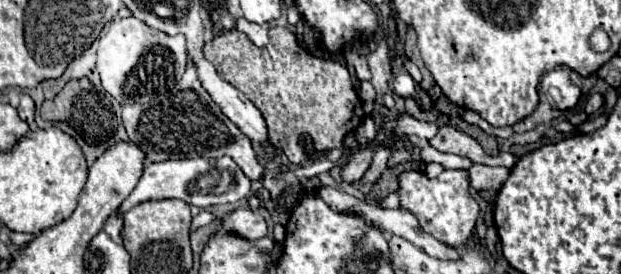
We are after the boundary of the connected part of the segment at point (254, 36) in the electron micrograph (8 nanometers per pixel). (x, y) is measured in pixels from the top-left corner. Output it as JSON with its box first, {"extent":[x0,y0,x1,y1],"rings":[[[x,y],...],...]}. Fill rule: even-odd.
{"extent":[237,19,269,47],"rings":[[[237,19],[237,31],[245,33],[247,39],[251,43],[255,43],[257,47],[265,47],[269,37],[267,37],[267,27],[265,25],[257,25],[257,23],[249,23],[247,19]]]}

